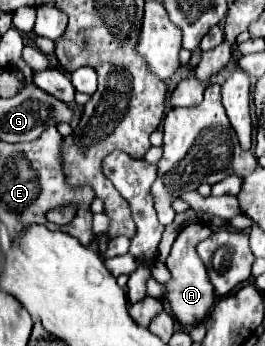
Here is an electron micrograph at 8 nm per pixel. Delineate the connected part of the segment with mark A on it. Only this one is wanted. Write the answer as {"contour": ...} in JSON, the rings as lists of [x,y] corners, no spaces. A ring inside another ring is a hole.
{"contour":[[[202,220],[184,226],[178,232],[178,236],[176,236],[176,240],[172,244],[172,250],[170,250],[168,258],[166,258],[166,268],[170,270],[170,280],[164,284],[164,300],[170,304],[170,310],[172,310],[174,318],[184,328],[200,324],[208,316],[208,312],[210,312],[210,308],[212,308],[212,304],[216,300],[214,286],[212,286],[210,278],[208,278],[206,266],[204,266],[204,262],[200,260],[200,256],[196,252],[196,244],[200,240],[208,238],[210,234],[212,234],[210,224],[202,222]]]}

